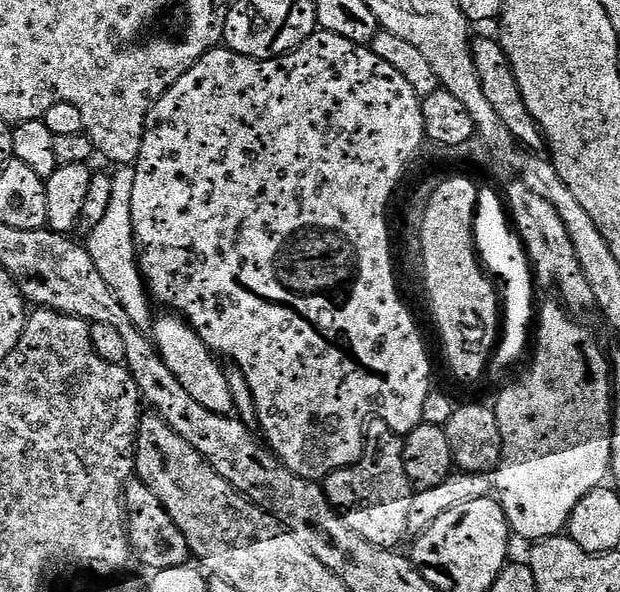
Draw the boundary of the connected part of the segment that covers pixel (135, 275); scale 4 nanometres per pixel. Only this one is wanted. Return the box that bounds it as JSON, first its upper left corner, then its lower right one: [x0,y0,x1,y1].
[84,165,155,335]

